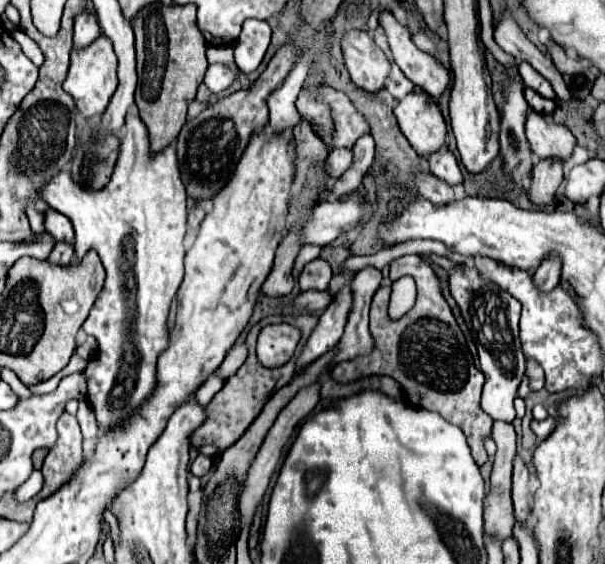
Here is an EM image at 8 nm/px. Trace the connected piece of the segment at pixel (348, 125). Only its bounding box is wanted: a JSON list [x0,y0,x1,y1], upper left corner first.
[322,87,370,147]

